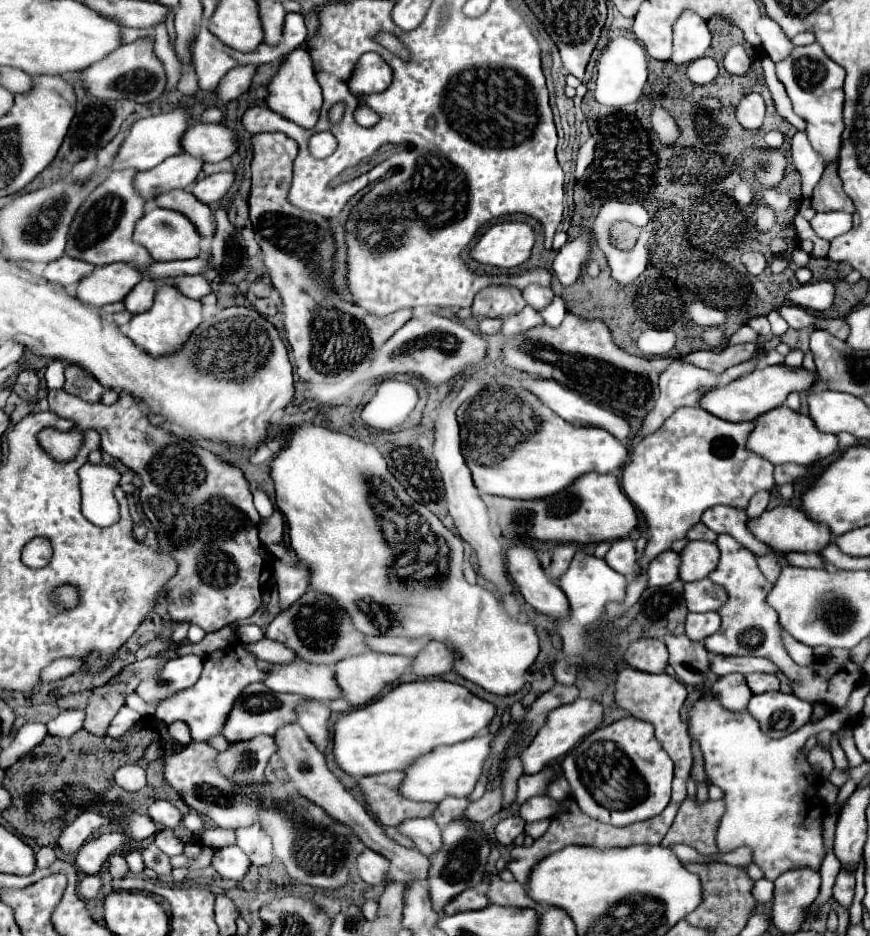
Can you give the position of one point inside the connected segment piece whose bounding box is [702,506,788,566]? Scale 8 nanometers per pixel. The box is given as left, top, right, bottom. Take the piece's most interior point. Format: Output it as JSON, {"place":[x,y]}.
{"place":[722,519]}

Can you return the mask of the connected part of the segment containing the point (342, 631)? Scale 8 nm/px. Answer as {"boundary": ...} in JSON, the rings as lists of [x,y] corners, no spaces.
{"boundary":[[[306,592],[296,604],[280,612],[274,618],[274,622],[268,626],[264,636],[276,642],[282,642],[286,648],[294,650],[298,658],[312,664],[334,666],[338,660],[354,654],[362,654],[366,650],[364,634],[356,632],[356,628],[350,622],[350,616],[328,596],[322,596],[316,592]]]}

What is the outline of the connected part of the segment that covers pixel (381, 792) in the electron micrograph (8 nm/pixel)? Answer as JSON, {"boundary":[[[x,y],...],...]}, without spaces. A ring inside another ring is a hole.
{"boundary":[[[384,772],[374,776],[364,776],[358,782],[360,792],[364,794],[364,802],[368,810],[378,818],[378,822],[388,826],[398,826],[398,822],[406,818],[422,818],[430,816],[436,804],[418,804],[402,798],[398,794],[398,786],[404,778],[404,772]]]}

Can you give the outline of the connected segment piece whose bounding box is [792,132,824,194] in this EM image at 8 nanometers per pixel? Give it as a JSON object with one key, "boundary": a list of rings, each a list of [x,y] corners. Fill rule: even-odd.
{"boundary":[[[796,132],[792,138],[792,162],[796,170],[802,174],[802,192],[808,194],[808,188],[812,190],[812,186],[818,184],[824,172],[824,162],[812,150],[806,132]]]}

